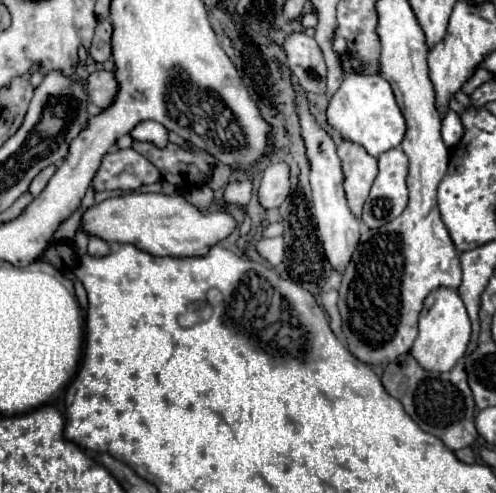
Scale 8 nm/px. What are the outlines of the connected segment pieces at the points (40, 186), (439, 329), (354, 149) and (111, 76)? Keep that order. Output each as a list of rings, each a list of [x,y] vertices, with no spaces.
[[[50,166],[50,168],[44,168],[44,170],[42,170],[42,172],[40,172],[40,174],[38,174],[34,180],[32,180],[32,184],[30,184],[30,190],[28,190],[28,192],[30,192],[32,196],[38,196],[38,194],[44,190],[44,186],[48,184],[48,180],[52,178],[54,170],[56,170],[54,166]]]
[[[438,288],[424,302],[424,310],[420,312],[420,334],[410,354],[426,372],[444,374],[450,372],[456,366],[456,362],[464,356],[470,342],[470,334],[472,334],[470,318],[466,314],[460,294],[450,288]]]
[[[344,140],[338,146],[338,156],[342,160],[344,170],[344,190],[352,212],[360,218],[364,200],[368,198],[370,186],[378,174],[378,160],[370,156],[360,144]]]
[[[94,72],[88,76],[88,86],[86,90],[90,92],[90,102],[94,102],[98,108],[108,108],[112,106],[116,92],[118,92],[118,82],[114,72]]]

